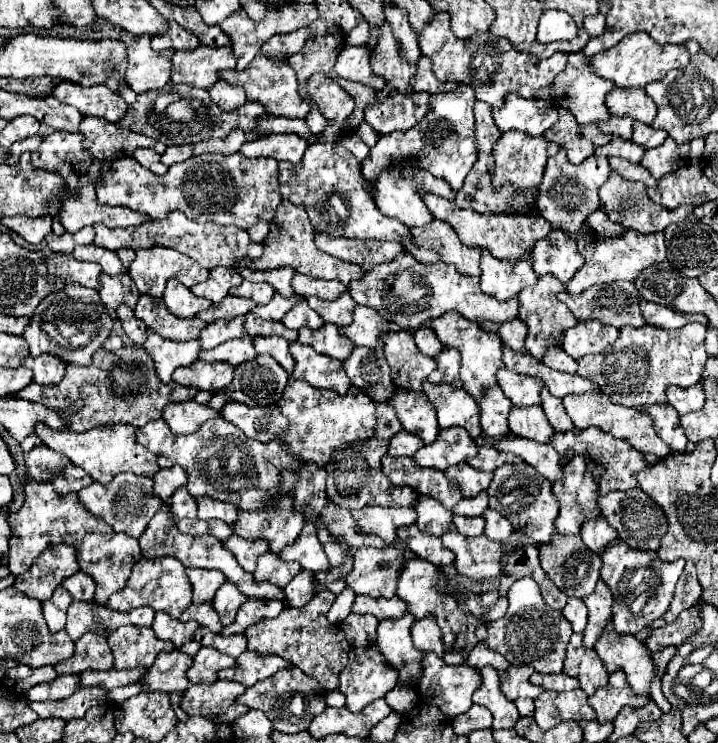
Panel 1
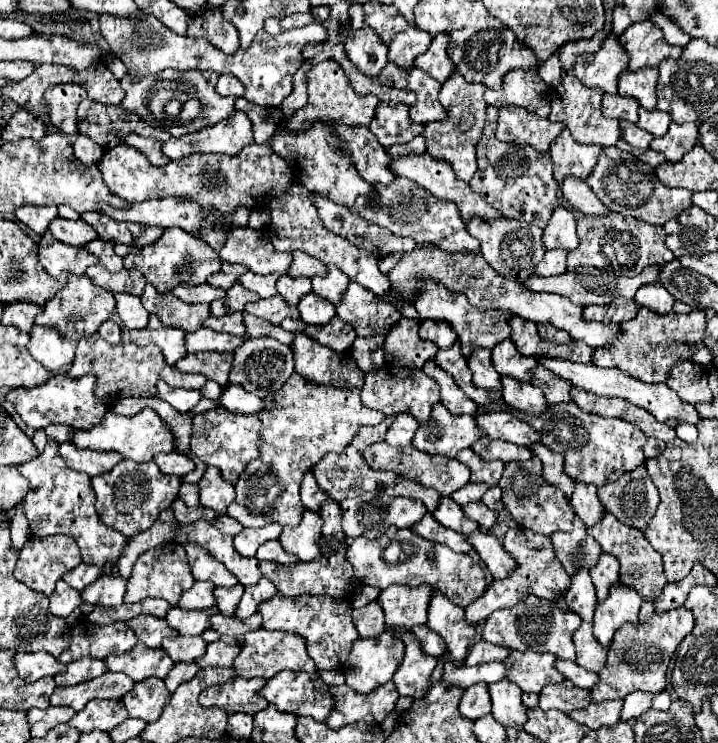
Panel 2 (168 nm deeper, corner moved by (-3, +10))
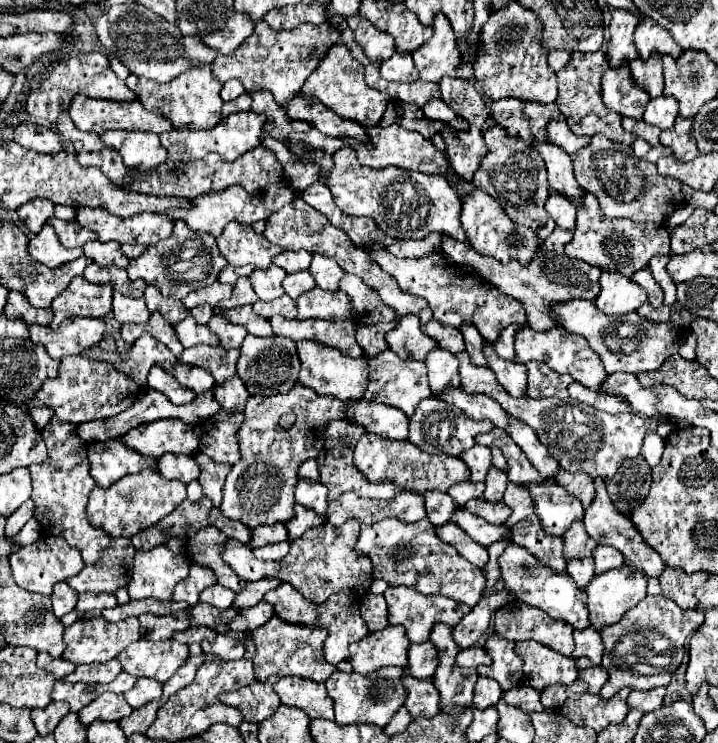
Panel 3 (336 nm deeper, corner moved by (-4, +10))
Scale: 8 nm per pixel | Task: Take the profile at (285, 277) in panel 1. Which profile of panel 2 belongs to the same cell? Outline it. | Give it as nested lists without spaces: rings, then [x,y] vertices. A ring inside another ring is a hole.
[[[237,227],[229,233],[227,243],[219,251],[219,257],[227,263],[239,263],[253,273],[281,273],[287,275],[291,267],[291,253],[279,253],[273,249],[269,237],[263,231],[251,227]]]

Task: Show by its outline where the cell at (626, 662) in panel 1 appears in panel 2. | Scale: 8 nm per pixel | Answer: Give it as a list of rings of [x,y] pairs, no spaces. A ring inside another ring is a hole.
[[[613,585],[609,597],[603,603],[597,603],[595,619],[593,619],[593,635],[603,645],[609,647],[613,643],[613,635],[623,623],[637,625],[641,601],[639,593],[631,593],[631,589],[623,589],[621,585]]]

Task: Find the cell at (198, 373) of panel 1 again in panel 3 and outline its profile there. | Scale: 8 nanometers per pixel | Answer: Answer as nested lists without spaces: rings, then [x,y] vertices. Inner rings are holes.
[[[194,345],[190,349],[184,349],[180,355],[182,363],[202,367],[212,373],[216,383],[224,383],[228,377],[236,375],[236,361],[238,361],[238,349],[220,349],[212,345]]]

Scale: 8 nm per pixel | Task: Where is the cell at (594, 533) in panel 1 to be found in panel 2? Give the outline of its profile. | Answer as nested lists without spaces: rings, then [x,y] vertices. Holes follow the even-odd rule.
[[[577,483],[575,491],[571,495],[571,507],[575,515],[585,523],[585,527],[593,527],[603,519],[605,507],[597,497],[597,487],[595,485],[583,485]]]

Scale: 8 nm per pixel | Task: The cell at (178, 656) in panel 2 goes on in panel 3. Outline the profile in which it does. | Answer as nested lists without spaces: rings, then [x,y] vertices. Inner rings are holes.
[[[190,627],[190,629],[186,629],[186,631],[180,631],[180,633],[174,633],[172,637],[176,639],[176,641],[184,641],[184,643],[200,643],[200,641],[214,641],[216,639],[216,631],[212,631],[212,629],[206,629],[206,627]]]

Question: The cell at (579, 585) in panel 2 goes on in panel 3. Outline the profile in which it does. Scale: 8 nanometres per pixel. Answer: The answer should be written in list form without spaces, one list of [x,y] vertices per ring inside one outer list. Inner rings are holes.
[[[572,559],[566,561],[566,573],[580,585],[580,589],[586,589],[588,581],[594,577],[594,561],[590,559]]]

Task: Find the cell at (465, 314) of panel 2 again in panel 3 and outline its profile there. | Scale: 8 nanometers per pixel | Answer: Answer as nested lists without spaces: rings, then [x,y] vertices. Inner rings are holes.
[[[372,243],[370,247],[366,247],[366,251],[382,269],[386,269],[386,273],[390,273],[398,281],[398,285],[404,293],[426,299],[434,313],[434,319],[440,321],[442,325],[460,327],[462,323],[472,323],[486,341],[494,343],[500,329],[504,329],[512,323],[526,321],[526,311],[516,299],[510,299],[508,295],[498,293],[478,273],[472,273],[466,267],[456,265],[442,251],[432,253],[428,257],[418,257],[418,259],[398,259],[386,247],[382,247],[378,243]]]

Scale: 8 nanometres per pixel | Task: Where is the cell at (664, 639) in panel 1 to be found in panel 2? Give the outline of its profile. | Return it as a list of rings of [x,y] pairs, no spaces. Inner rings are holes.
[[[685,607],[667,611],[661,615],[653,615],[645,623],[639,623],[635,629],[627,625],[615,633],[615,641],[609,647],[609,657],[605,669],[599,673],[599,681],[591,689],[591,697],[595,703],[609,699],[623,699],[631,691],[649,691],[657,693],[665,689],[665,673],[671,655],[677,651],[683,637],[693,629],[693,613]]]

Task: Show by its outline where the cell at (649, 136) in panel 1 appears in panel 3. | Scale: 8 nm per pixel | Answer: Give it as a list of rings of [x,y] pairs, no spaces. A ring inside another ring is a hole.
[[[656,97],[650,99],[646,105],[644,121],[660,127],[660,129],[670,129],[674,125],[674,119],[678,117],[678,101],[674,97]]]

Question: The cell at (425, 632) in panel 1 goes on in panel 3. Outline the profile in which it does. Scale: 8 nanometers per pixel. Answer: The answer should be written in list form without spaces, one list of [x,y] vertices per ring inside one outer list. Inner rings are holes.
[[[426,641],[426,643],[412,643],[408,649],[408,671],[416,679],[432,679],[436,671],[436,647]]]

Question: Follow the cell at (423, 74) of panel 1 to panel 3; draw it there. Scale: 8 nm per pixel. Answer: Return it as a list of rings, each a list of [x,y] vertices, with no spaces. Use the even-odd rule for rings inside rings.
[[[438,13],[432,23],[434,35],[420,49],[412,53],[414,65],[422,81],[438,83],[444,75],[456,77],[456,67],[460,65],[460,45],[450,21]]]

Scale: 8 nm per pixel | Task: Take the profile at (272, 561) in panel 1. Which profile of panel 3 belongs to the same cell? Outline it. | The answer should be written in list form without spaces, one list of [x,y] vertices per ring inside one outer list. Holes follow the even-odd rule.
[[[280,543],[280,545],[266,545],[266,547],[258,547],[258,549],[252,549],[252,553],[258,557],[258,559],[266,559],[266,561],[280,561],[282,557],[288,555],[288,549],[290,549],[290,543]]]

